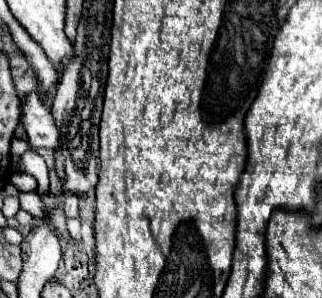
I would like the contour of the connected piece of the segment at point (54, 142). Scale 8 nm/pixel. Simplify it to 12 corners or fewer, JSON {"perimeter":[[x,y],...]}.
{"perimeter":[[36,92],[22,98],[22,118],[30,143],[56,150],[60,134]]}

